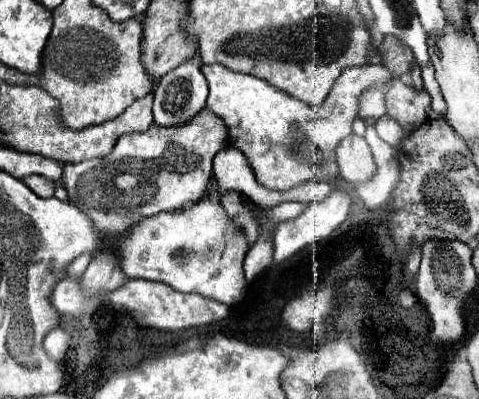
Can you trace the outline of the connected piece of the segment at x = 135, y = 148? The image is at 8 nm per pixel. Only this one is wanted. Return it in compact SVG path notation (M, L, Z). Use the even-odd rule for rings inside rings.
M207 108L193 118L193 122L181 128L161 128L151 126L141 134L125 134L117 140L113 152L105 158L85 160L81 164L63 164L61 184L69 194L69 202L75 204L81 212L89 214L93 228L97 234L107 234L107 238L123 238L131 226L137 224L139 218L155 216L161 212L173 212L187 202L197 202L209 184L211 178L211 162L213 156L227 146L227 130L221 120L209 112Z

